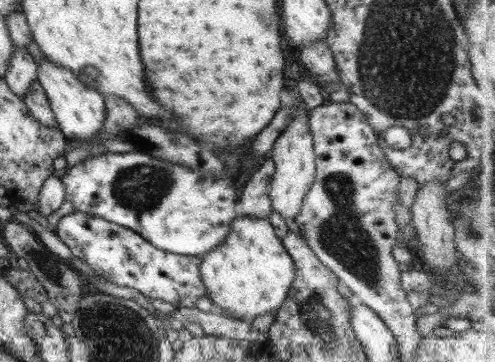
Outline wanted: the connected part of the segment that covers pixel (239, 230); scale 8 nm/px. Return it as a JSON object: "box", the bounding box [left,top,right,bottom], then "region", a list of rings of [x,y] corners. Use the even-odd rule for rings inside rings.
{"box":[200,215,296,321],"region":[[[239,215],[231,224],[225,242],[201,257],[200,276],[206,296],[231,319],[252,321],[279,309],[288,298],[296,266],[275,234],[269,218]]]}

